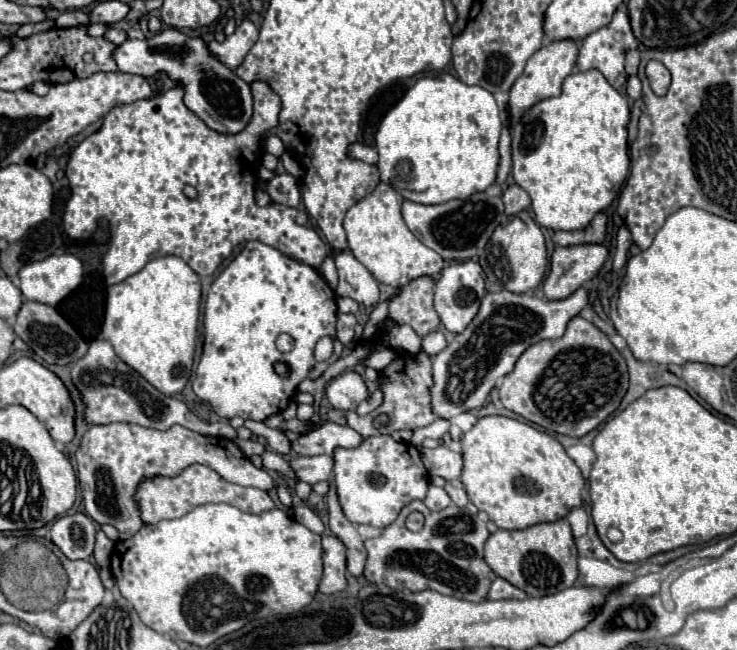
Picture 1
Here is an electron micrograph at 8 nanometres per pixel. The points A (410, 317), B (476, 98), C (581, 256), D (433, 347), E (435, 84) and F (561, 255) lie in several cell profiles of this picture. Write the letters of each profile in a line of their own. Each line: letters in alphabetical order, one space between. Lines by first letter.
A
B E
C F
D

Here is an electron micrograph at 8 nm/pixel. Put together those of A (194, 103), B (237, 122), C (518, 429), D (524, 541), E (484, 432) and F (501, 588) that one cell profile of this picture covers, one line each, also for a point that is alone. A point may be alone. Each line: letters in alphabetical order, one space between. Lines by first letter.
A B
C E
D
F

